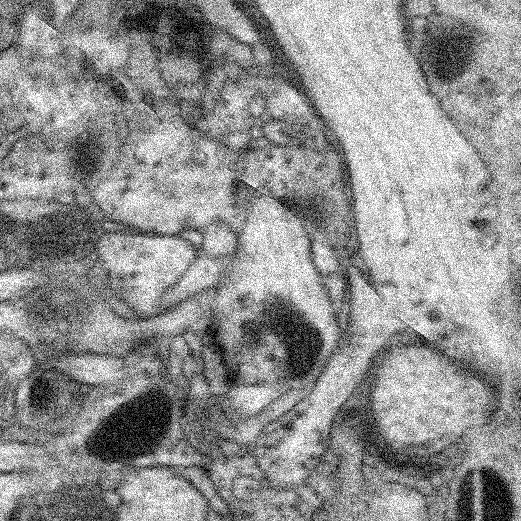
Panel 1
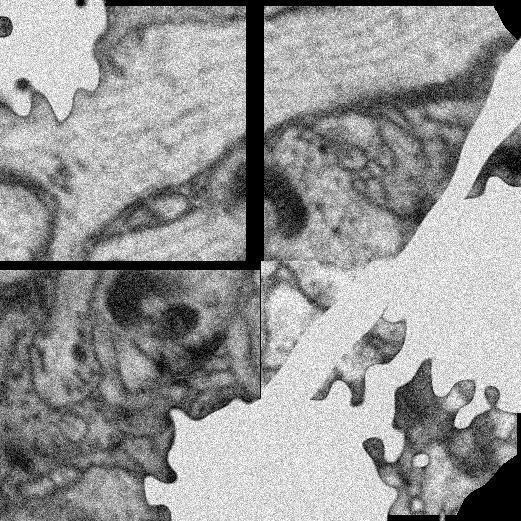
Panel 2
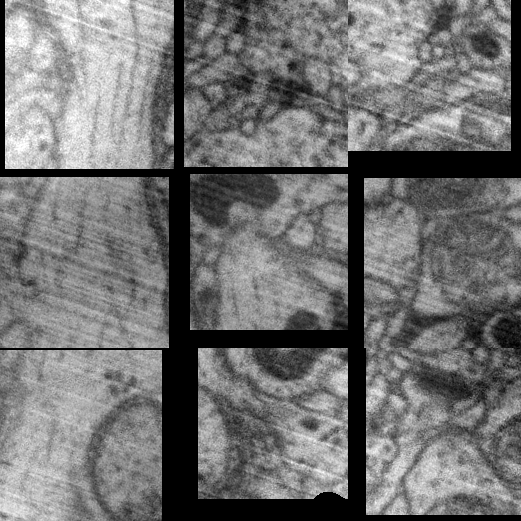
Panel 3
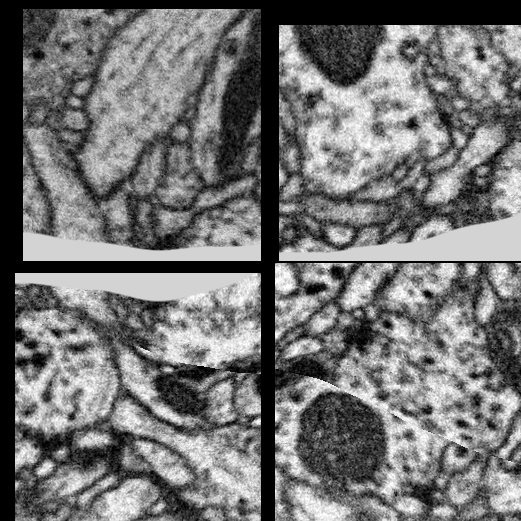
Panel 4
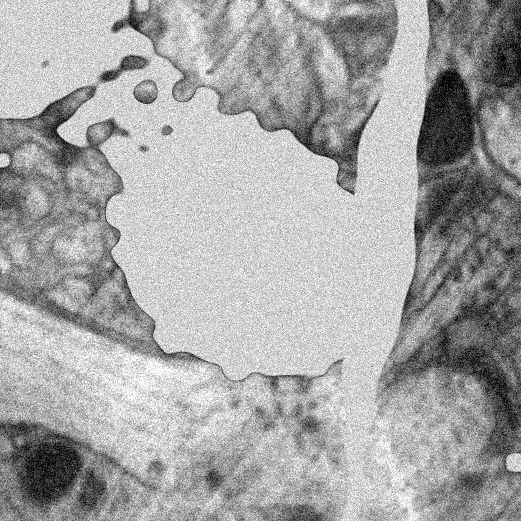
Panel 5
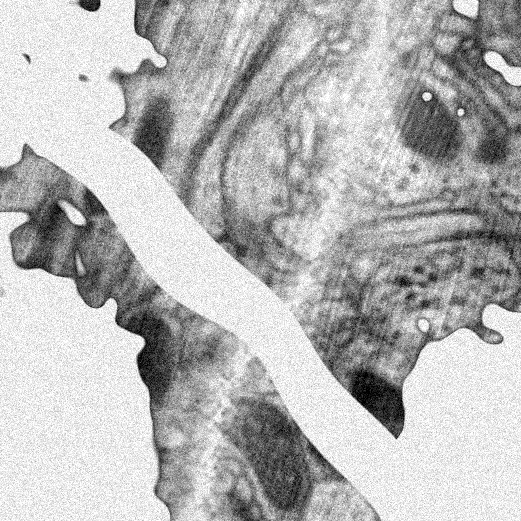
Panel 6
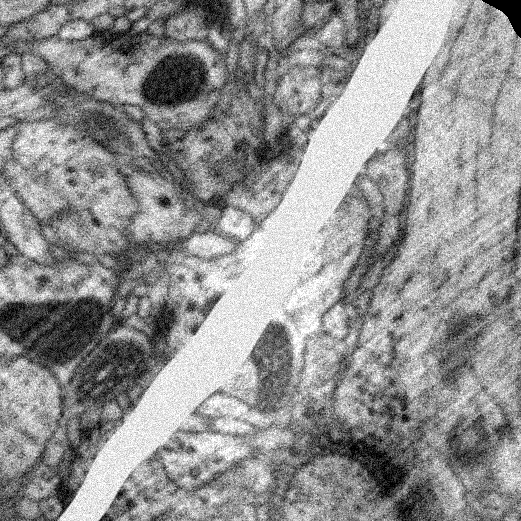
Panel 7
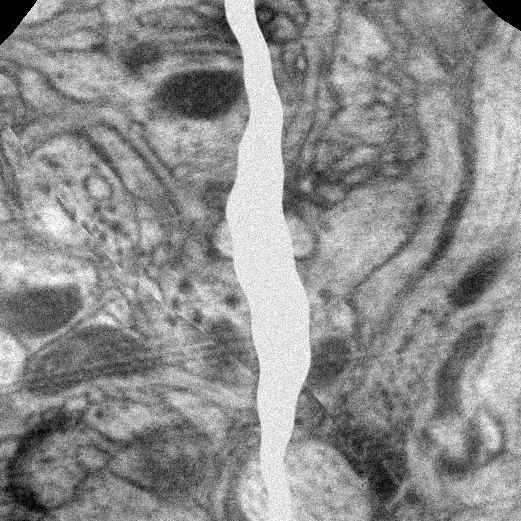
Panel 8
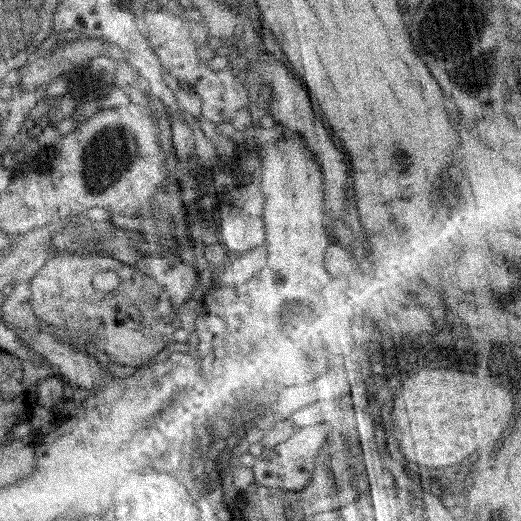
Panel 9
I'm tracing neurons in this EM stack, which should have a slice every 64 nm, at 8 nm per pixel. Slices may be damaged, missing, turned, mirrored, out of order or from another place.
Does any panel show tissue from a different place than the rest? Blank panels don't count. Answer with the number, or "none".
4

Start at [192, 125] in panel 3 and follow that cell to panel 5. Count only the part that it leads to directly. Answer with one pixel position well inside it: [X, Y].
[71, 294]

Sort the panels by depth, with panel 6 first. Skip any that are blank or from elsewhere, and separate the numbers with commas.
6, 8, 9, 7, 5, 1, 2, 3

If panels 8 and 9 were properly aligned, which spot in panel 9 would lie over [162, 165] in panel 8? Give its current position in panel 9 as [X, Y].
[140, 220]

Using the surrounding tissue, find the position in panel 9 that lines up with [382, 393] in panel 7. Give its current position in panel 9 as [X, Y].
[406, 296]

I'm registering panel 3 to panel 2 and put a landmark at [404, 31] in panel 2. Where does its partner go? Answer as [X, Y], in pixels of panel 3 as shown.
[120, 22]

